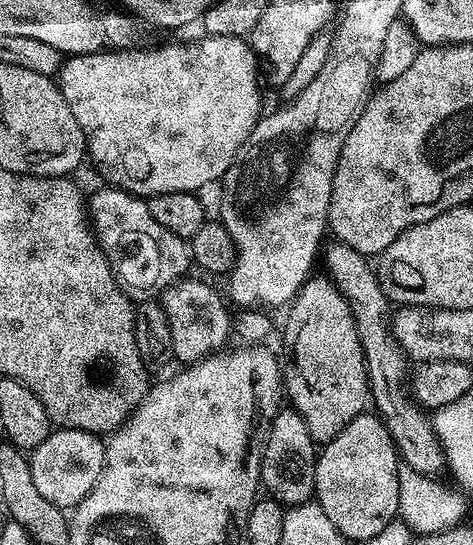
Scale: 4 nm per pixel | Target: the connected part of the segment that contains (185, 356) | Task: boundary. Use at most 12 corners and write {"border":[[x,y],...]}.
{"border":[[185,277],[162,296],[180,365],[217,354],[234,327],[210,284]]}

